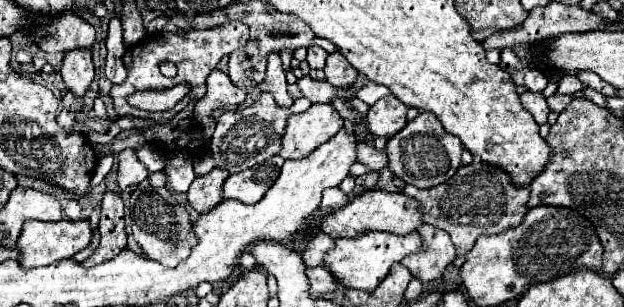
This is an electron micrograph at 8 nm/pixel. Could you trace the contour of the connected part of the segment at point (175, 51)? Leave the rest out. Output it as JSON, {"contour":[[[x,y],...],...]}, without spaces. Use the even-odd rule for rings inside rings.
{"contour":[[[224,22],[222,26],[210,28],[210,30],[190,30],[186,34],[172,34],[172,32],[156,32],[156,34],[148,34],[142,42],[138,42],[138,46],[130,46],[126,50],[126,54],[122,56],[124,66],[128,70],[128,78],[122,84],[114,84],[110,88],[110,98],[114,104],[114,110],[118,116],[134,116],[134,118],[144,118],[144,120],[154,120],[154,122],[170,122],[180,110],[184,110],[190,102],[200,100],[206,94],[206,76],[216,68],[216,64],[224,58],[230,56],[234,50],[242,48],[248,42],[248,28],[242,22]],[[162,62],[172,62],[178,68],[178,76],[176,78],[164,78],[160,74],[160,64]],[[180,82],[188,82],[192,86],[192,92],[176,104],[174,110],[170,112],[142,112],[132,108],[126,102],[126,96],[138,92],[138,90],[164,90],[164,88],[172,88]]]}

